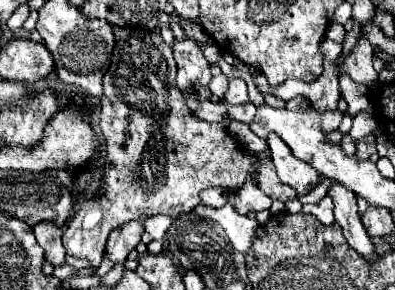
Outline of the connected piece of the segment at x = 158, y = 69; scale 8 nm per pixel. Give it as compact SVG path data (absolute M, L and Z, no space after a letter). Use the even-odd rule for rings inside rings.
M114 28L116 46L112 52L112 64L104 74L104 94L100 100L100 128L106 138L106 172L104 194L98 200L88 200L74 218L64 226L64 248L76 258L90 262L90 268L98 268L104 258L104 246L110 230L132 222L140 216L164 214L180 218L200 204L200 190L220 186L226 190L240 190L246 176L252 174L252 158L242 144L234 140L226 128L216 122L204 122L190 112L174 78L176 62L172 48L162 42L160 30L146 32L138 28Z

